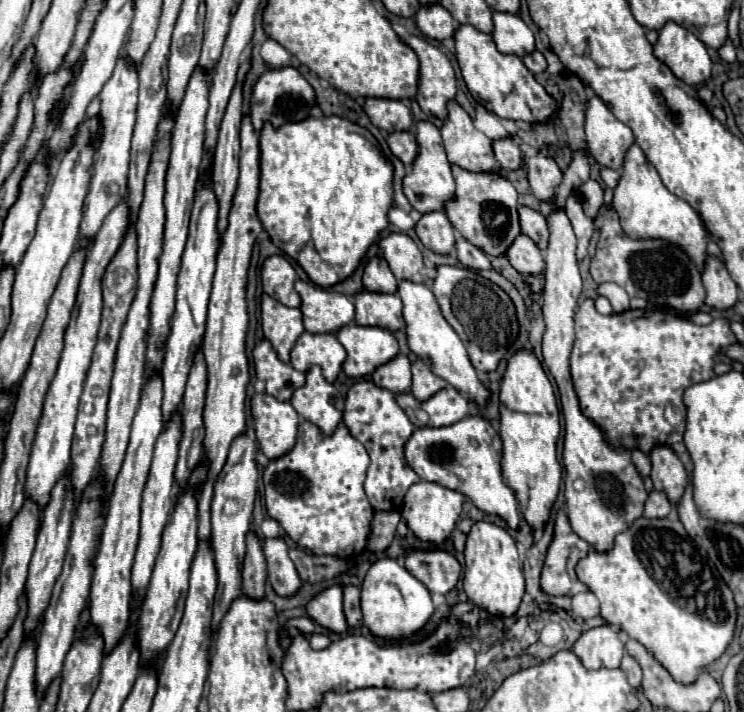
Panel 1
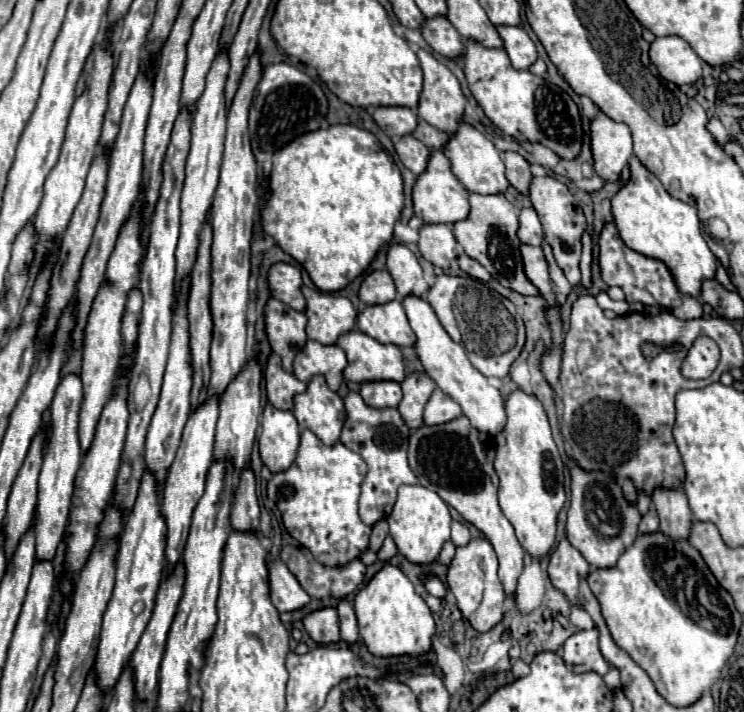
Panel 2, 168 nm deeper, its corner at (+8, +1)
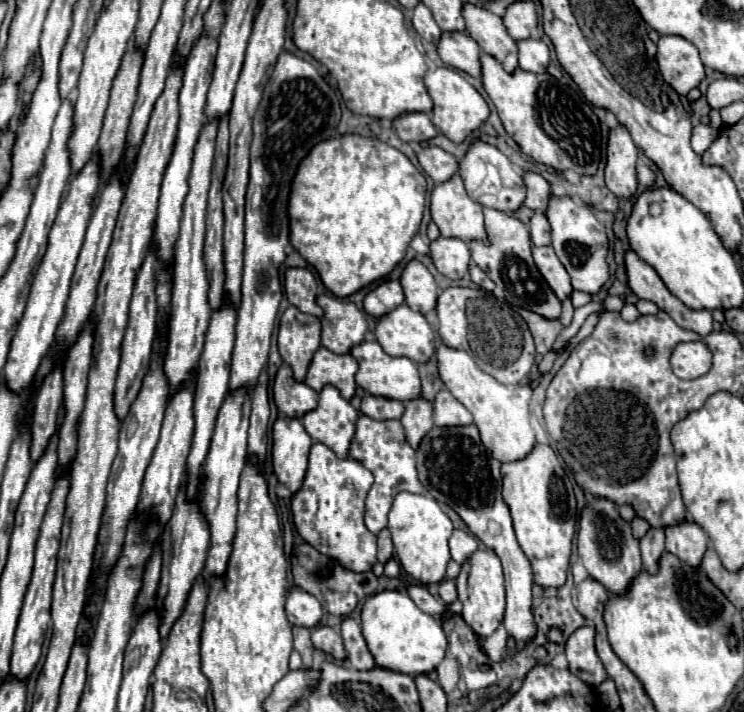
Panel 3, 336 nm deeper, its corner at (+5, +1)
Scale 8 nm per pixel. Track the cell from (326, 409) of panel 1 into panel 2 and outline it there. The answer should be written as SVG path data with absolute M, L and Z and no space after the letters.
M316 375L304 393L294 399L292 409L300 429L312 431L324 445L340 439L344 427L344 401L338 393L330 391L324 377Z

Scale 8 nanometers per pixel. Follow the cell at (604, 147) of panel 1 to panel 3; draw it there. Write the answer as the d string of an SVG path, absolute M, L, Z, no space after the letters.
M617 125L609 131L607 141L607 165L605 165L605 183L617 197L631 197L637 189L635 177L637 165L637 147L623 125Z

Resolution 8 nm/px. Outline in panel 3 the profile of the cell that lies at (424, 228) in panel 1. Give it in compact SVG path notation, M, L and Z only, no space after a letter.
M439 237L431 241L431 259L439 273L449 279L461 279L469 269L469 243L457 237Z

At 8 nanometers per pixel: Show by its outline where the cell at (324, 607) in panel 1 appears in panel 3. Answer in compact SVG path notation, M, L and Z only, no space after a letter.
M319 625L311 629L311 641L315 639L315 649L327 651L337 659L345 659L345 649L343 649L343 639L341 635L329 627L329 625Z

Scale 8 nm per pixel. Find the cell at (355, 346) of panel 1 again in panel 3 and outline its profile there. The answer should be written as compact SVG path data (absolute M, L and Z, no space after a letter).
M363 341L351 349L351 355L359 363L359 371L355 375L357 385L365 389L369 395L391 395L391 399L411 399L411 395L421 395L421 381L417 373L417 365L407 357L391 357L387 355L377 341Z

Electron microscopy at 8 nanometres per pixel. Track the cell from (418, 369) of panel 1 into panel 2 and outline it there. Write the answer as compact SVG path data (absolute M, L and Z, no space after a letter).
M412 373L402 381L404 397L398 405L398 411L404 423L408 423L410 431L416 431L416 427L424 425L424 419L422 419L424 405L428 403L434 387L436 383L426 373Z

